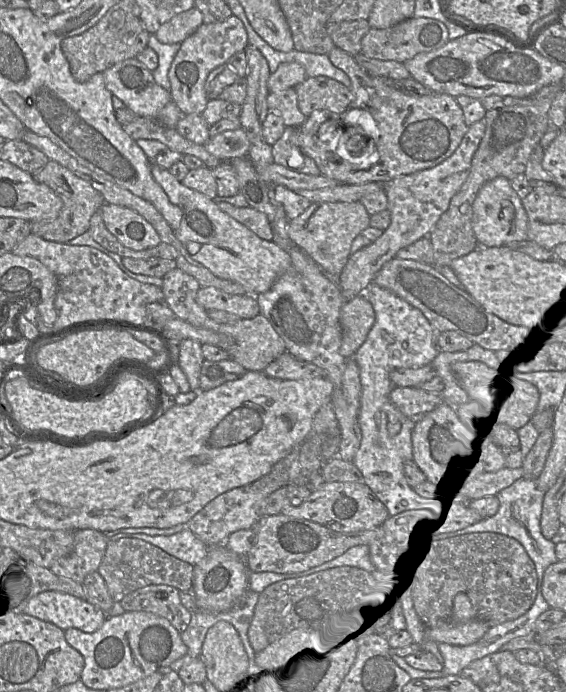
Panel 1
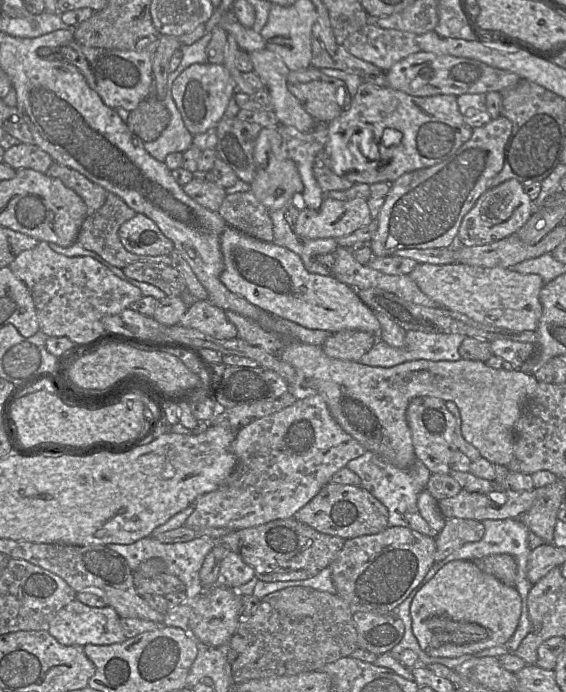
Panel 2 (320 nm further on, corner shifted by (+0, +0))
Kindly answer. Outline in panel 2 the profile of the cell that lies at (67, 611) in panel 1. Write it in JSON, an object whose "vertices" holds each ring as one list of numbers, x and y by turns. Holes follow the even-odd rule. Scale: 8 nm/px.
{"vertices":[[76,599,56,613,49,623,48,632,66,646,111,645,127,639,120,624,120,616,112,607,89,607]]}

